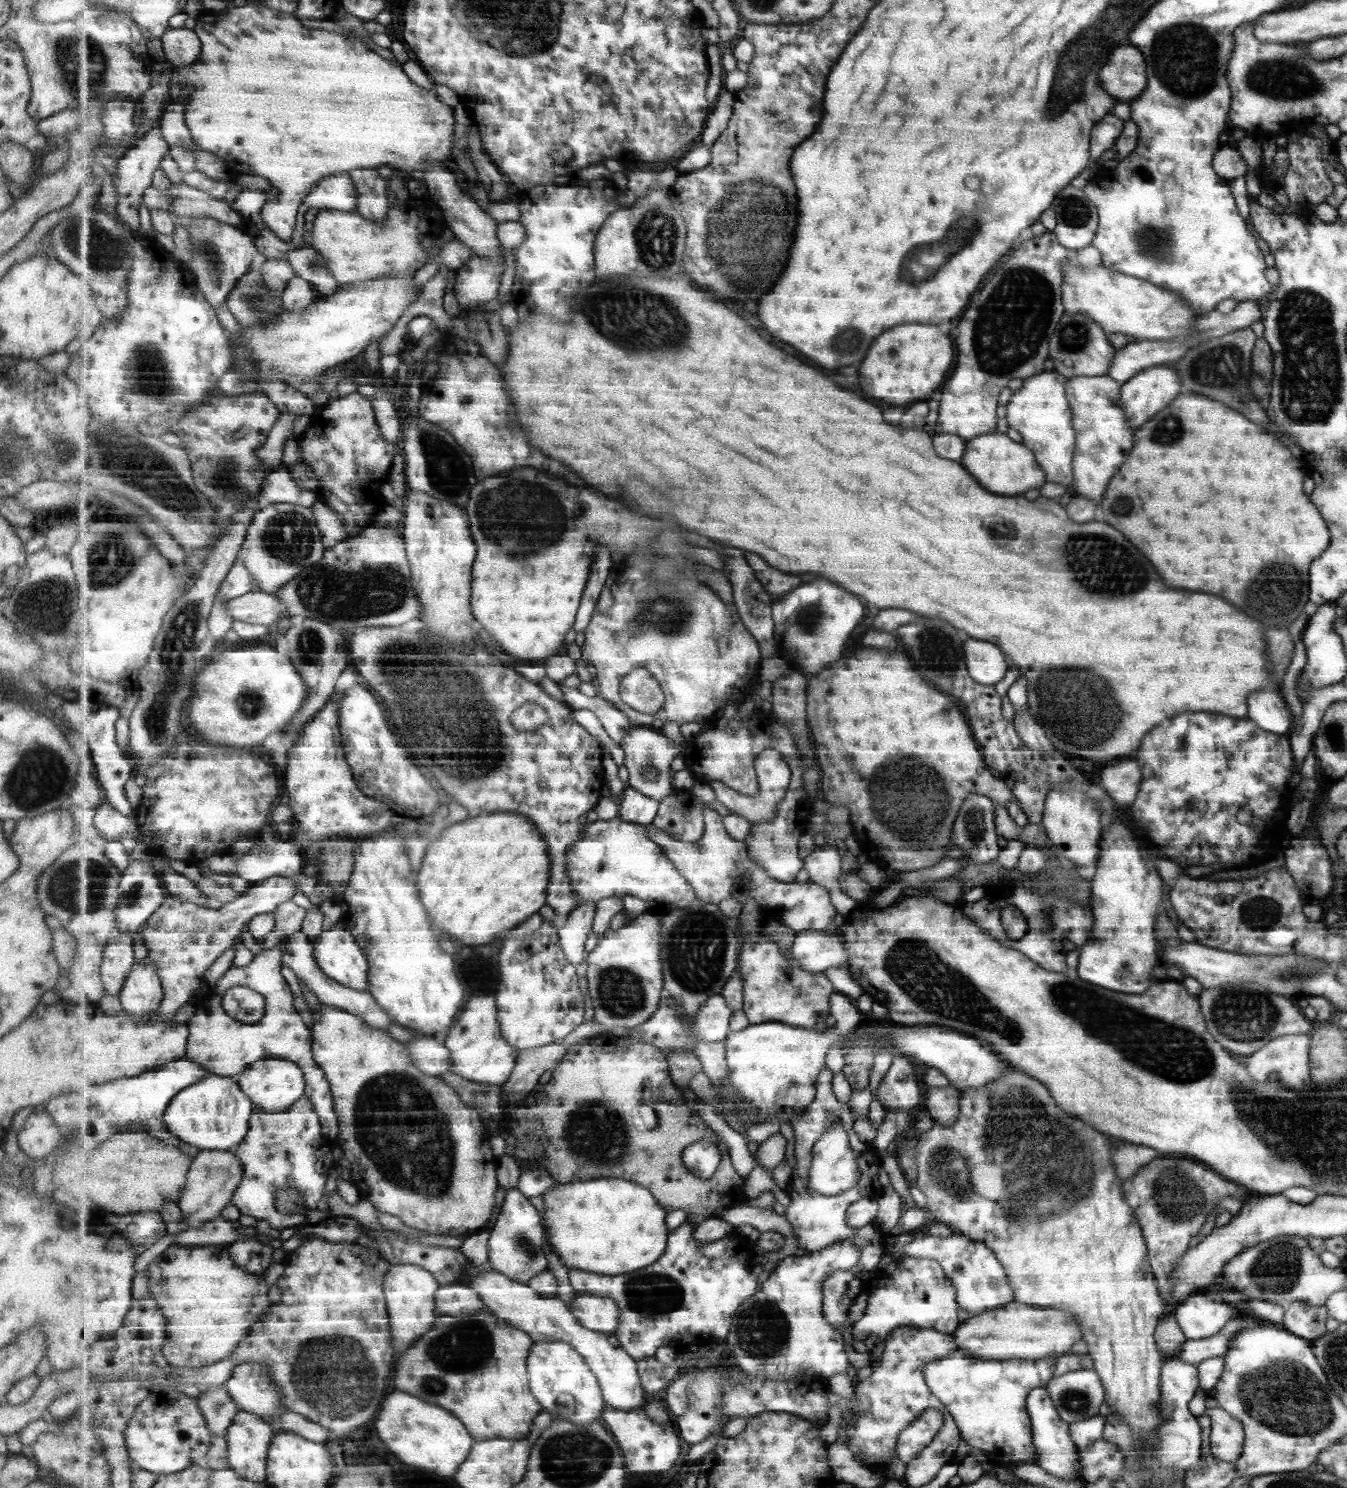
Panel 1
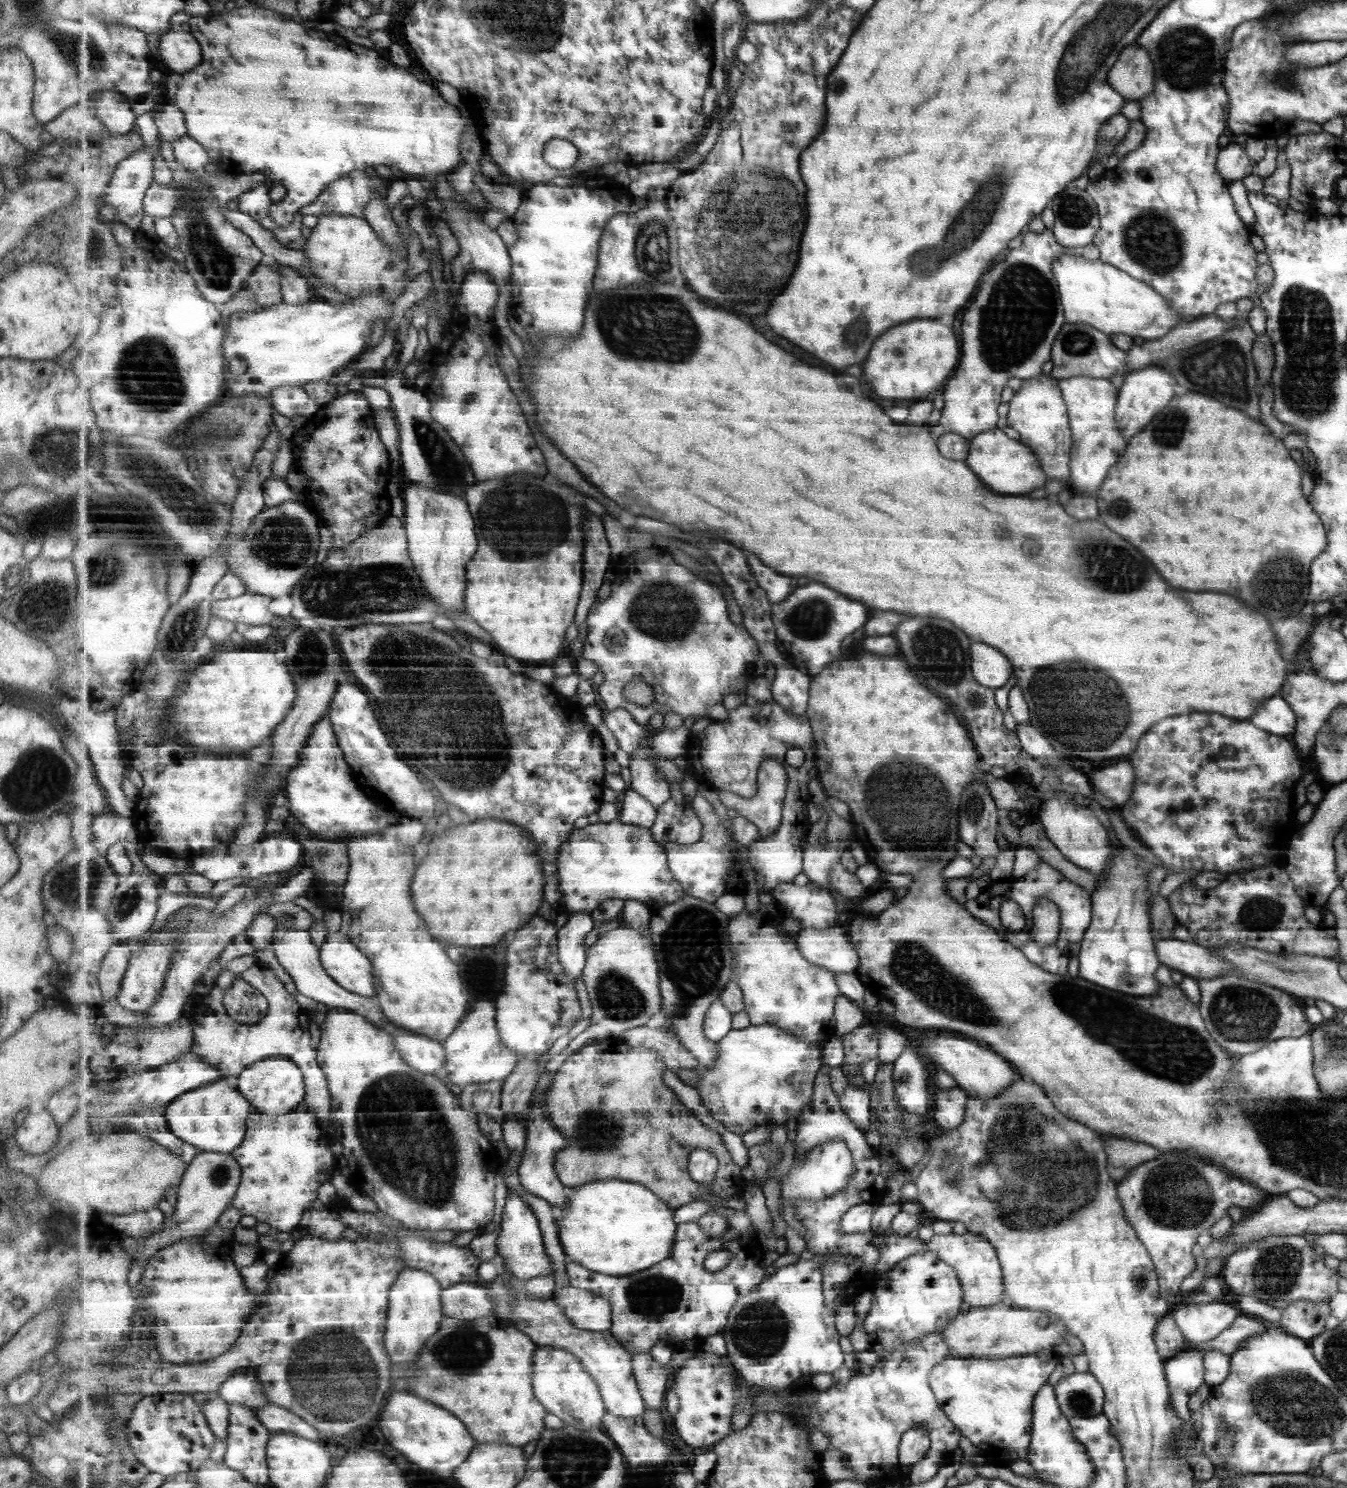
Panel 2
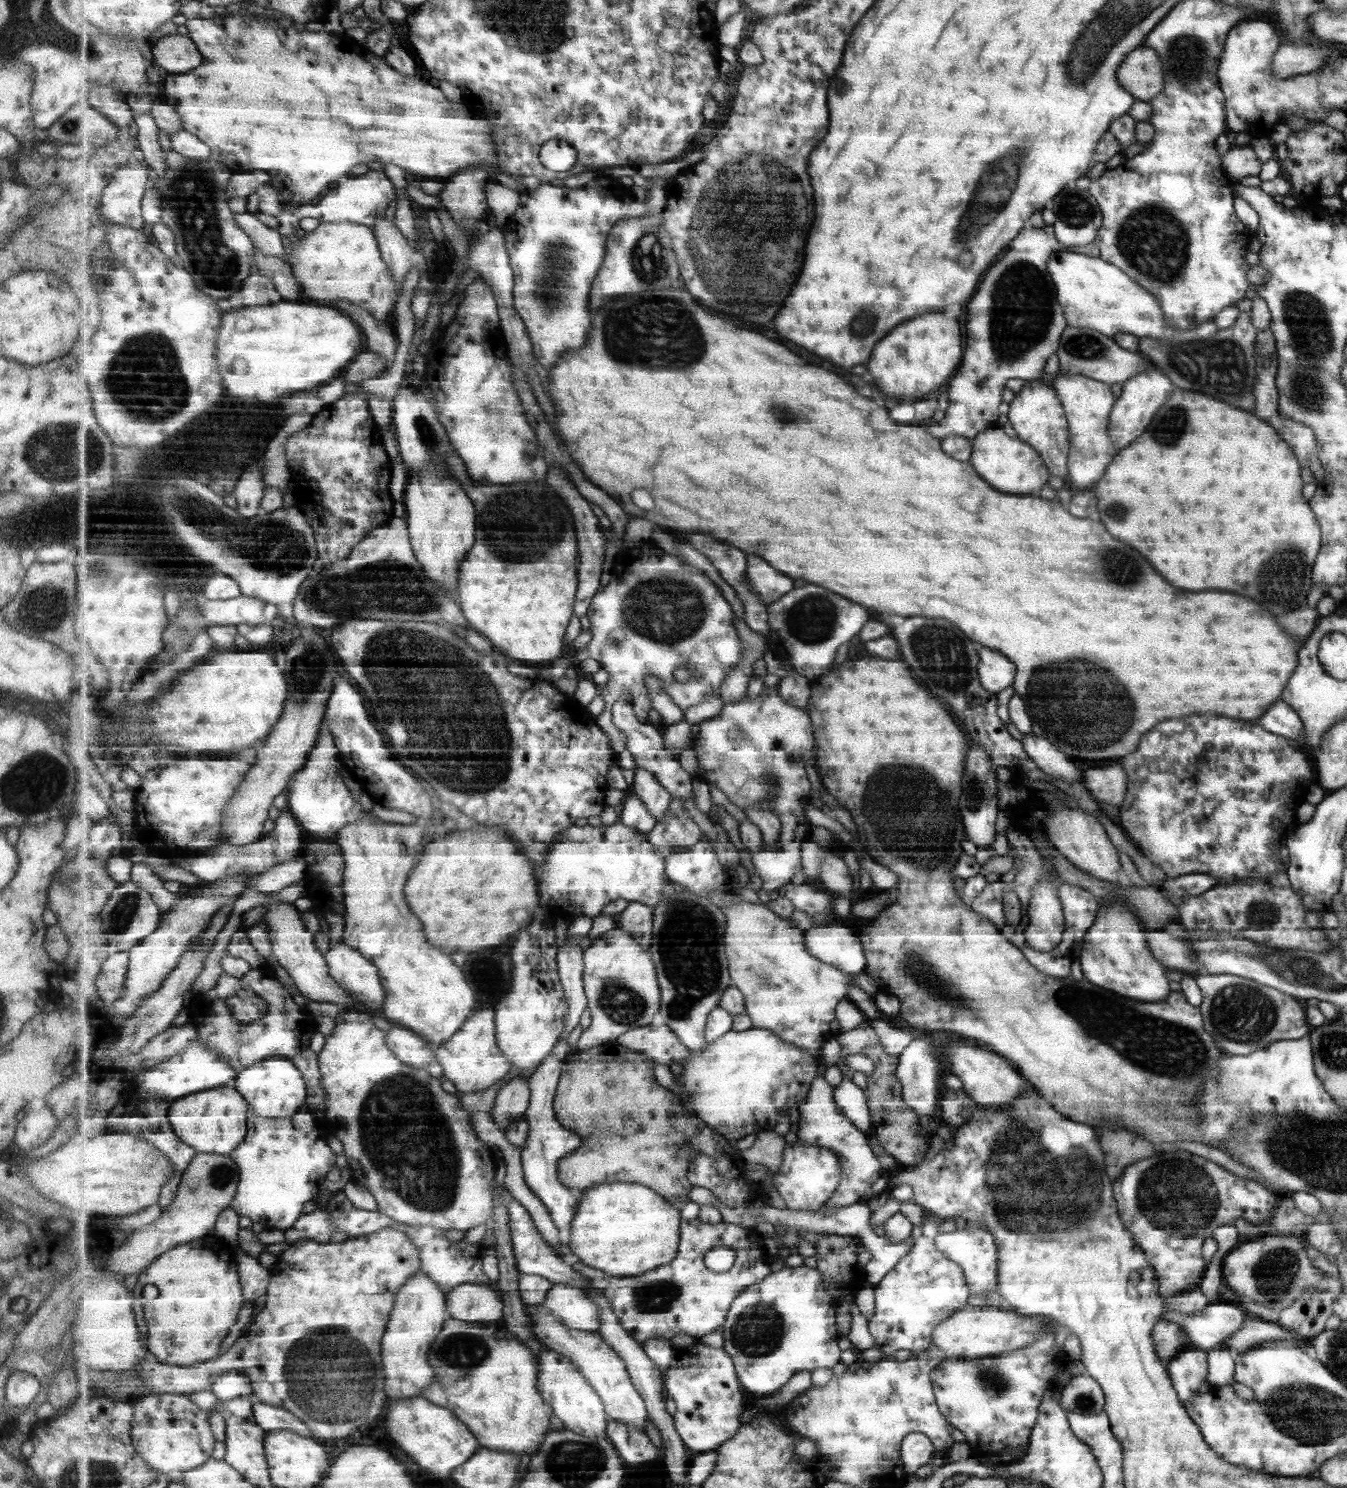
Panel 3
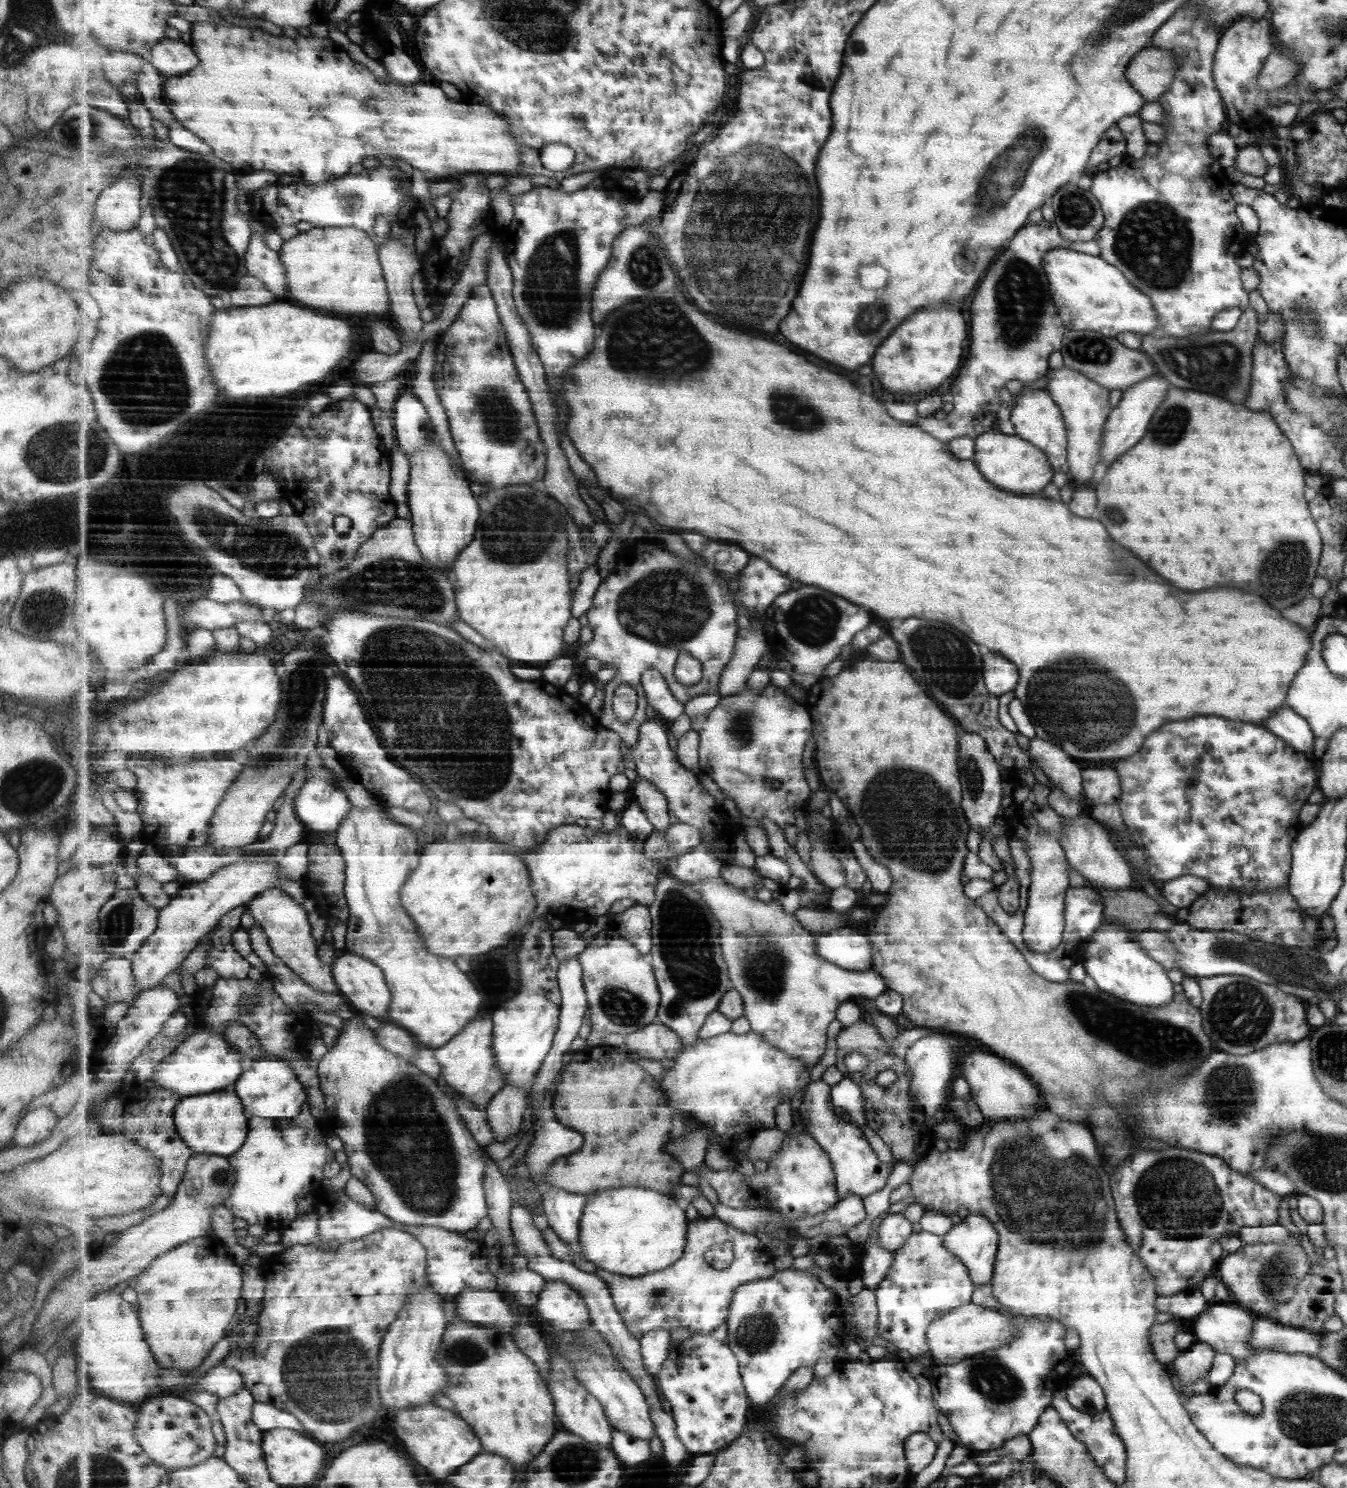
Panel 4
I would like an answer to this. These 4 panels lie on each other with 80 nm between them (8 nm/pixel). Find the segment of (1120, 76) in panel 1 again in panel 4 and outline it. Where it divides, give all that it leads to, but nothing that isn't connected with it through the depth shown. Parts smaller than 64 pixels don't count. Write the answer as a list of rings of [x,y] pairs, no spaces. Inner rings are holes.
[[[1147,47],[1134,54],[1126,70],[1126,78],[1143,100],[1153,102],[1170,89],[1177,70],[1179,64],[1174,54],[1157,47]]]

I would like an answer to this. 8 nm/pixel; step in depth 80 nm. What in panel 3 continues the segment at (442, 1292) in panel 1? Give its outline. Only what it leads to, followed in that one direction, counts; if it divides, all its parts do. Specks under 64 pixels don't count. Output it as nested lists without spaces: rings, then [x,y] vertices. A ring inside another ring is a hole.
[[[465,1283],[447,1293],[446,1302],[453,1319],[482,1323],[503,1320],[503,1302],[495,1286]]]

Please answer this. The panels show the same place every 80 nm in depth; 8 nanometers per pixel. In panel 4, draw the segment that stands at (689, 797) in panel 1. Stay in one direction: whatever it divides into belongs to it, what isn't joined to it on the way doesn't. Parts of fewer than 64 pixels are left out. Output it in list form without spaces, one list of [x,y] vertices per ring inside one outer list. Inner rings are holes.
[[[675,822],[667,830],[653,831],[645,840],[647,856],[662,862],[674,861],[678,856],[691,852],[703,842],[699,827]]]

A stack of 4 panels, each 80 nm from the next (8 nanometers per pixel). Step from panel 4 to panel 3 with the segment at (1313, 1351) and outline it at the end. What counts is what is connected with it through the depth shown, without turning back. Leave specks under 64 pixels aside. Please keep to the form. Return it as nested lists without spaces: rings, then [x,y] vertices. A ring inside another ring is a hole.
[[[1247,1318],[1247,1320],[1243,1319],[1242,1325],[1234,1333],[1223,1338],[1222,1346],[1240,1355],[1247,1349],[1271,1339],[1295,1341],[1298,1338],[1294,1334],[1289,1334],[1288,1330],[1279,1328],[1277,1324],[1269,1324],[1259,1318],[1253,1318],[1253,1320]]]

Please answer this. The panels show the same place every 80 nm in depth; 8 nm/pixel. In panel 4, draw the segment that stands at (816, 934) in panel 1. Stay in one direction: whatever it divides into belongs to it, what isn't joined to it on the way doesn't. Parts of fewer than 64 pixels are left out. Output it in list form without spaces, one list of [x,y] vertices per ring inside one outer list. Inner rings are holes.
[[[839,927],[816,935],[818,953],[829,962],[853,972],[871,970],[874,955],[867,934],[851,927]]]

